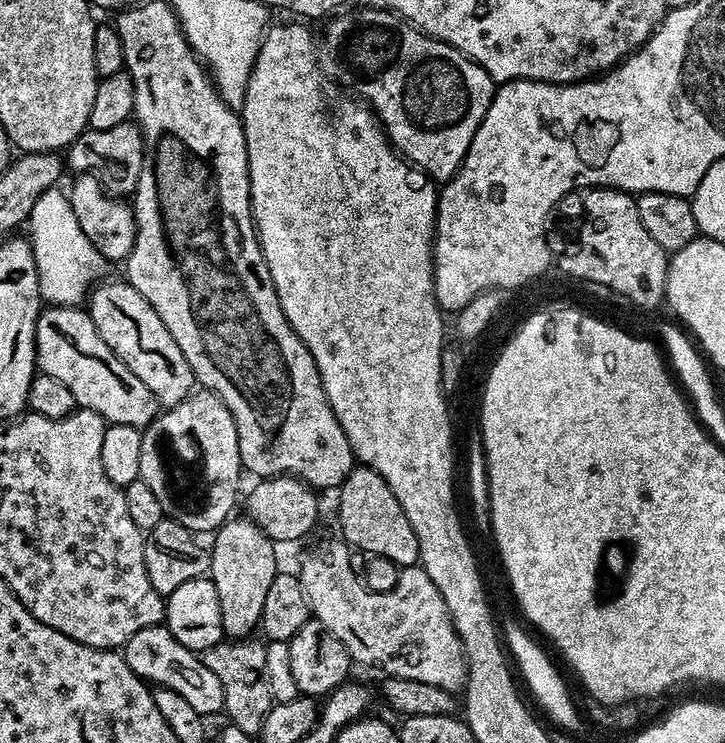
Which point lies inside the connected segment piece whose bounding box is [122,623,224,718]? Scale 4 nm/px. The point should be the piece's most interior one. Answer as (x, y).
(154, 654)

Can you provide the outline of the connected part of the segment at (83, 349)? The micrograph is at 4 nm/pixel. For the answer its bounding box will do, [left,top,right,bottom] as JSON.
[36,306,158,430]

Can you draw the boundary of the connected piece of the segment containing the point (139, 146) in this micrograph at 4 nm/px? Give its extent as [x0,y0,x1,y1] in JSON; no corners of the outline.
[66,122,144,198]

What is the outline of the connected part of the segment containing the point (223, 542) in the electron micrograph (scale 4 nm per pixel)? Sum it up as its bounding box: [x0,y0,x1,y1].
[210,519,278,640]

